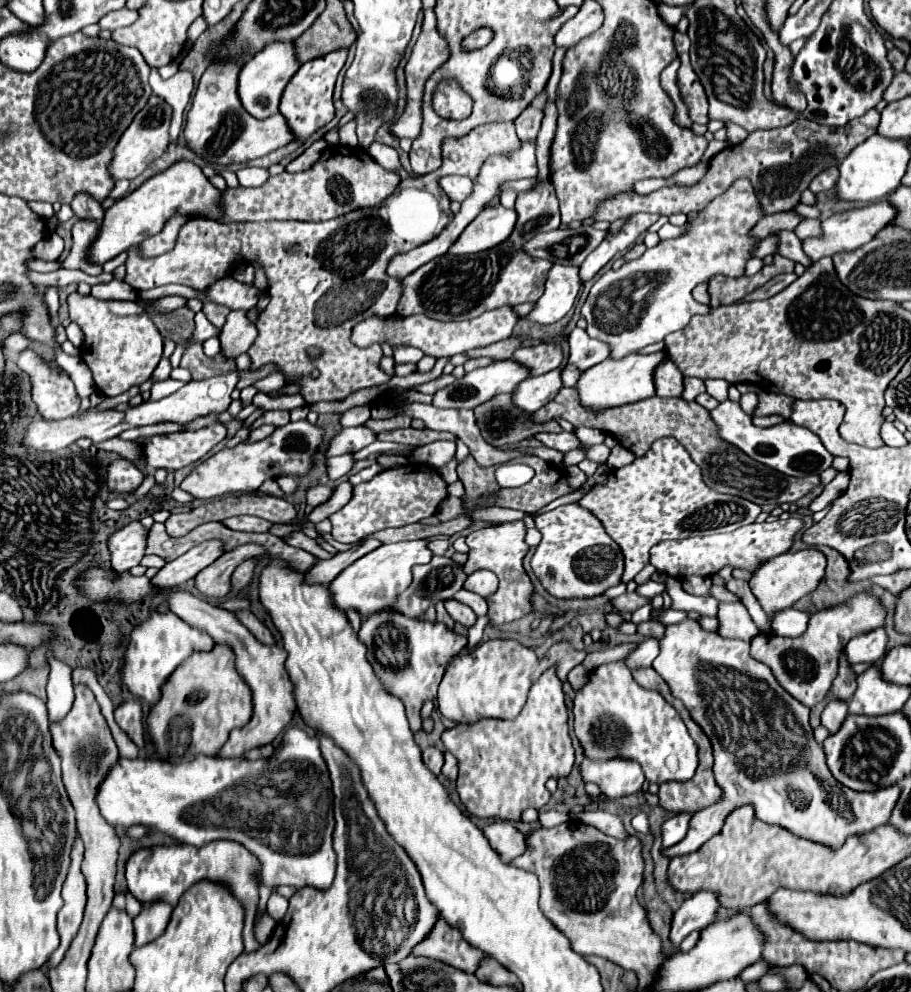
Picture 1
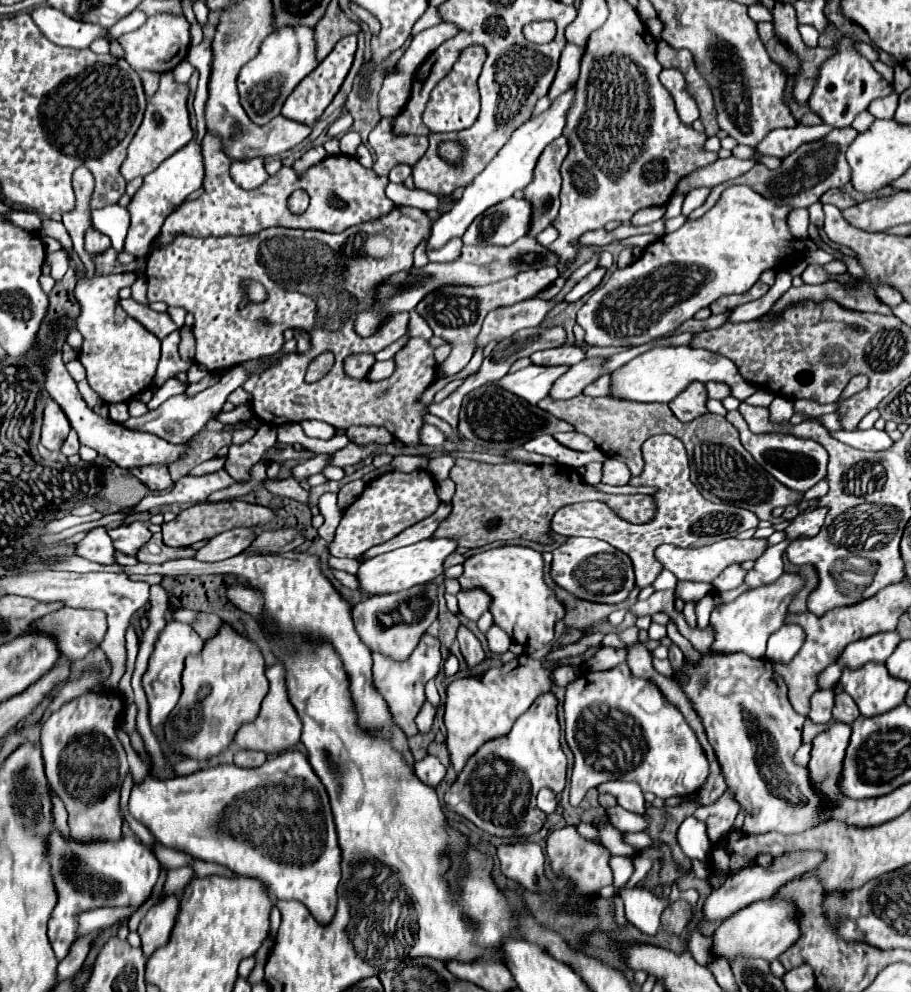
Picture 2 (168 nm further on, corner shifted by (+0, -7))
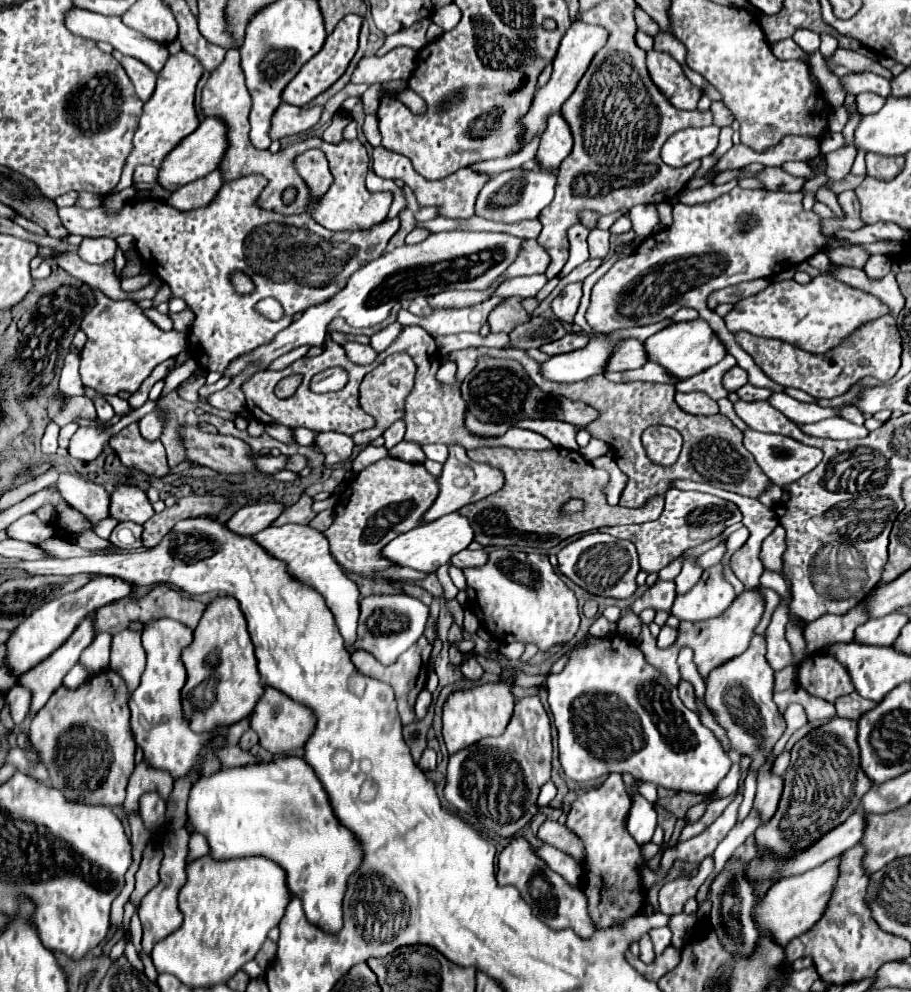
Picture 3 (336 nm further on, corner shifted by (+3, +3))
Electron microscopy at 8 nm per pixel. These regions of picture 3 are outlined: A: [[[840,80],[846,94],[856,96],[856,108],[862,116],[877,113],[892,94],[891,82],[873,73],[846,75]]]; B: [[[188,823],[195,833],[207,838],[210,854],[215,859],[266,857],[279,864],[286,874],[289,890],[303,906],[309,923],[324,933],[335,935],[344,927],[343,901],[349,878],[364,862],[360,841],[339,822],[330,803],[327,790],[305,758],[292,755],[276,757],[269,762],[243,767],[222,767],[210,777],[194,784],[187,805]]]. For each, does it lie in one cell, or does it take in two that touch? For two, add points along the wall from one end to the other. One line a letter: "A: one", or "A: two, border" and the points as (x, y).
A: two, border (856, 96), (860, 92), (869, 91), (885, 98)
B: one

